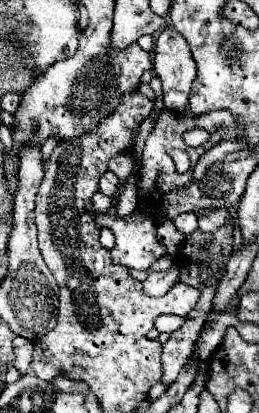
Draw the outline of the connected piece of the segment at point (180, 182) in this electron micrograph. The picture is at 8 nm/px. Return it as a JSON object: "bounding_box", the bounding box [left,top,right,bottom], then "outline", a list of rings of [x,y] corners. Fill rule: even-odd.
{"bounding_box":[97,111,237,269],"outline":[[[163,111],[157,125],[153,127],[153,131],[149,133],[147,137],[147,143],[145,143],[145,151],[143,151],[143,161],[141,161],[141,167],[137,171],[137,195],[139,195],[139,207],[135,213],[131,213],[129,217],[125,219],[115,219],[113,213],[115,209],[111,209],[107,215],[97,215],[97,223],[99,227],[109,227],[115,235],[115,247],[111,249],[111,259],[113,263],[117,265],[125,265],[125,267],[131,267],[131,269],[149,269],[149,265],[153,261],[157,261],[161,255],[165,255],[161,243],[157,241],[157,219],[161,217],[161,197],[173,189],[179,189],[179,187],[185,187],[191,183],[193,175],[193,167],[197,165],[197,159],[207,151],[211,149],[213,143],[221,141],[223,139],[237,139],[237,131],[235,131],[235,125],[233,125],[233,117],[229,115],[229,111],[213,111],[213,113],[207,113],[207,115],[201,115],[201,117],[183,117],[183,115],[177,115],[173,111]],[[219,127],[225,127],[225,131],[219,131]],[[189,129],[205,129],[209,131],[209,139],[199,145],[199,147],[189,147],[185,145],[183,141],[183,133],[189,131]],[[169,149],[183,149],[187,151],[187,155],[191,157],[191,169],[183,175],[179,175],[175,171],[175,163],[173,159],[169,157]]]}

